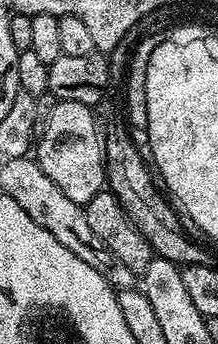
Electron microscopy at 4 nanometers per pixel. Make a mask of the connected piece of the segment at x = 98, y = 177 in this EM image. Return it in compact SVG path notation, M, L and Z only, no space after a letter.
M62 99L57 101L55 109L52 110L50 119L46 123L46 131L43 132L35 143L35 158L43 173L71 197L71 201L82 205L89 203L95 193L99 193L106 186L105 178L105 144L103 142L103 131L97 128L97 119L93 116L94 108L87 103Z

